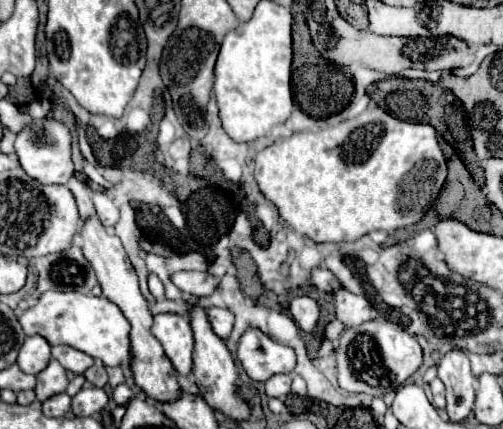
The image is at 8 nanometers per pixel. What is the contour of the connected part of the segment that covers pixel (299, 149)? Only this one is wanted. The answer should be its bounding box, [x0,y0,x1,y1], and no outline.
[255,103,447,243]

